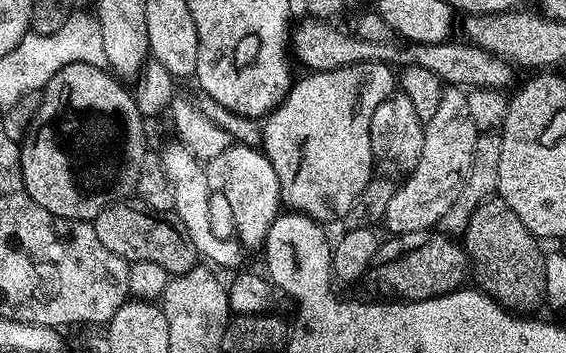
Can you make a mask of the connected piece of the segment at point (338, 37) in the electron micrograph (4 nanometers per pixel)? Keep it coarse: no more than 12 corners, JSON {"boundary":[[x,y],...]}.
{"boundary":[[305,19],[291,49],[314,73],[427,67],[449,87],[506,88],[510,62],[450,39],[375,43]]}

